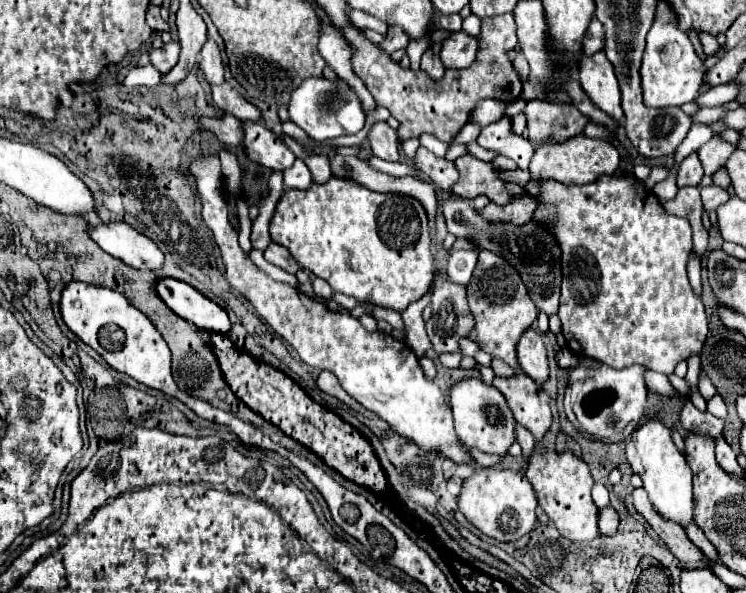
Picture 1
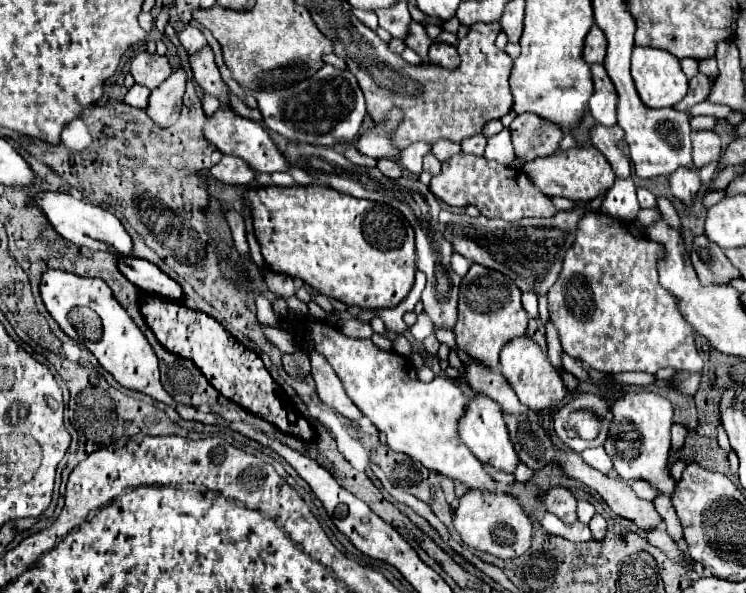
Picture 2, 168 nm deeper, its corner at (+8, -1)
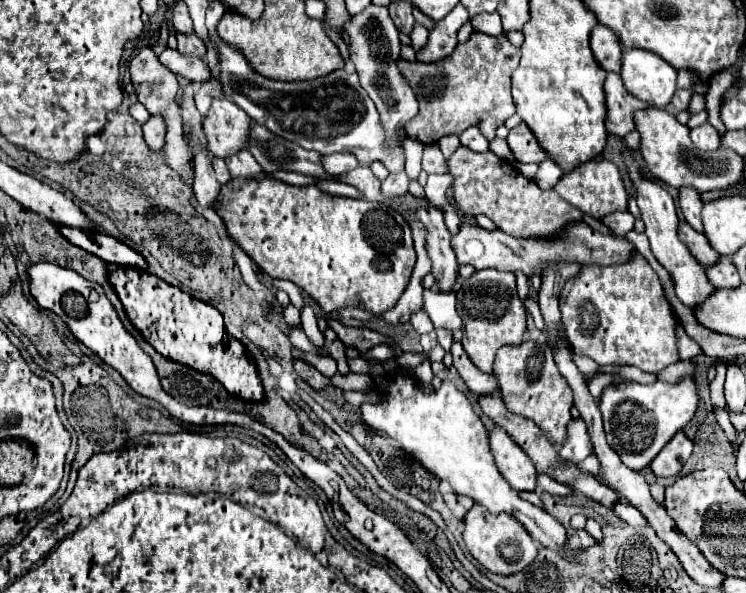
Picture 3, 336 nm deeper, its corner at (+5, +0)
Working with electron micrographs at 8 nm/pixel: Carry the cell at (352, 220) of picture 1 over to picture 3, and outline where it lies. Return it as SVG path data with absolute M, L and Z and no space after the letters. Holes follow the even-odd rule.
M263 177L231 179L221 187L215 211L223 217L227 233L263 273L297 283L323 307L325 313L341 307L365 307L371 313L385 313L395 307L397 299L409 285L415 263L411 227L403 215L391 207L375 205L365 199L333 197L315 185L293 187L273 177Z

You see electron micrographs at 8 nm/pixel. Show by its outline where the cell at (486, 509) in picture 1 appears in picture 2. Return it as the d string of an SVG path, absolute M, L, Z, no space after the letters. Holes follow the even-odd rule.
M468 490L460 498L460 506L454 512L454 528L462 542L480 552L488 552L502 560L514 560L522 556L532 544L532 522L524 514L520 502L506 494L490 494L486 490Z

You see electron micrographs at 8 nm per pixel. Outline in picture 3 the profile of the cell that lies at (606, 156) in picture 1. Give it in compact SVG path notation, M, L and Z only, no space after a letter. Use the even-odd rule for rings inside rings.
M593 159L587 163L577 165L573 171L565 173L553 187L553 191L563 197L567 203L571 203L573 207L581 209L583 213L595 217L595 219L603 219L605 213L609 211L619 211L619 209L627 209L627 191L623 185L623 179L619 175L619 169L613 161L605 161L605 159Z

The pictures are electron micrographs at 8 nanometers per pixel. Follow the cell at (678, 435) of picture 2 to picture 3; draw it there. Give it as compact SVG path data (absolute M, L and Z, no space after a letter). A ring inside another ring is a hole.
M679 431L663 447L663 451L657 455L657 459L653 459L653 463L651 463L653 473L661 475L661 477L671 477L671 475L681 473L685 461L691 455L691 449L693 449L693 441L683 431Z

